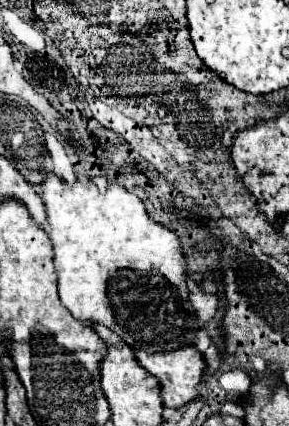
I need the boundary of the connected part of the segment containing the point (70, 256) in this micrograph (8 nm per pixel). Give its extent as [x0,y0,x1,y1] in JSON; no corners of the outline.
[40,174,200,354]

